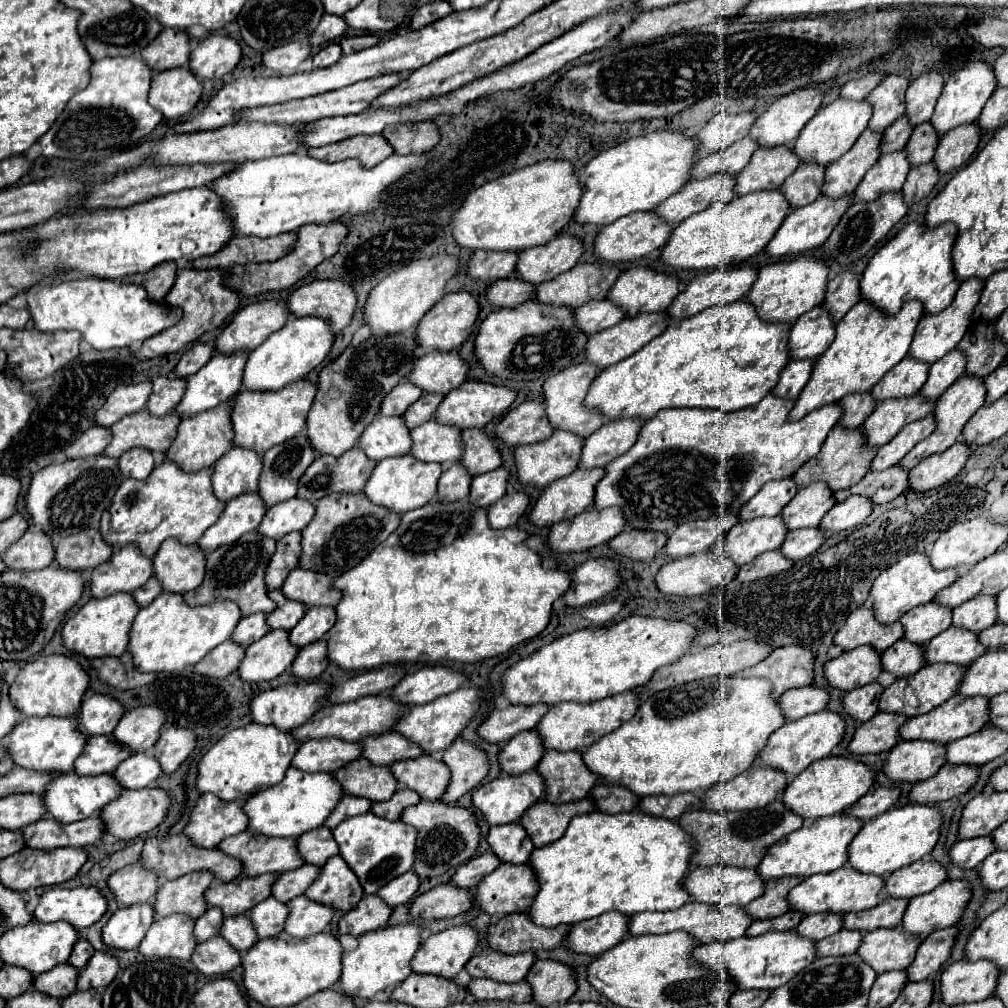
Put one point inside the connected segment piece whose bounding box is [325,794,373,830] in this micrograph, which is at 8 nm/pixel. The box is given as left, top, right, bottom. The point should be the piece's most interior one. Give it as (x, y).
(349, 806)

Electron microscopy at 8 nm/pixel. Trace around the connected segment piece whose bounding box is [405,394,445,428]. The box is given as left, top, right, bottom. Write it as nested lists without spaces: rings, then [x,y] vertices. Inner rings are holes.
[[[423,394],[415,404],[411,404],[411,408],[405,412],[405,424],[409,428],[417,428],[419,424],[427,422],[433,418],[437,406],[441,404],[445,396],[441,394]]]

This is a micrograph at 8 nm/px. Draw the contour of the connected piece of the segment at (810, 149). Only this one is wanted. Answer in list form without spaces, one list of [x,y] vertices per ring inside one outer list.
[[[837,98],[835,102],[819,108],[819,112],[809,120],[809,124],[803,128],[801,136],[797,138],[793,150],[801,158],[801,162],[819,162],[823,166],[835,162],[841,158],[861,136],[861,132],[869,126],[873,114],[873,106],[867,100],[849,100],[849,98]]]

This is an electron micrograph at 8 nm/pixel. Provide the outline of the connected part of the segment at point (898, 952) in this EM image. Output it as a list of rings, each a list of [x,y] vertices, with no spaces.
[[[879,928],[865,934],[857,952],[881,974],[889,970],[905,970],[915,960],[921,942],[923,936],[907,934],[901,928]]]

